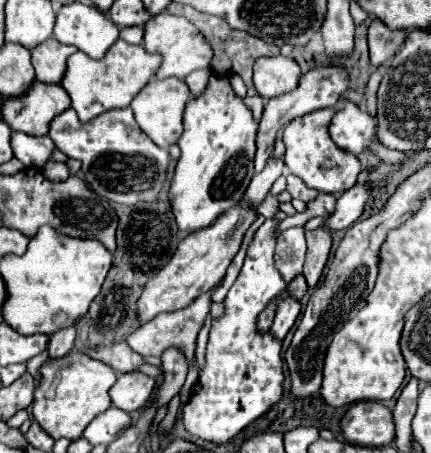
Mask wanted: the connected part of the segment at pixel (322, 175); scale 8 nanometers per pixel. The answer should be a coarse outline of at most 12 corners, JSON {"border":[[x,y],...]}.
{"border":[[335,109],[294,118],[282,132],[284,164],[310,188],[356,184],[358,158],[328,126]]}

